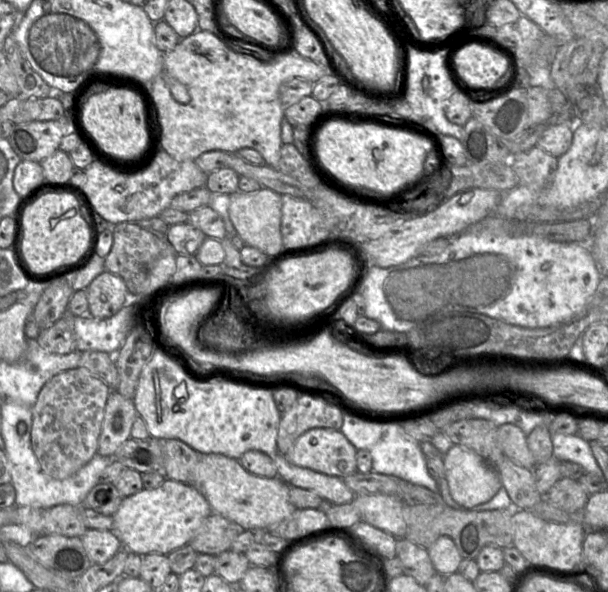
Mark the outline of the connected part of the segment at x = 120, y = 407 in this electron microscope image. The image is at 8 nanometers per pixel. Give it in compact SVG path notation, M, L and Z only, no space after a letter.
M111 390L105 405L97 454L113 457L119 446L131 438L131 429L137 416L133 398L126 398Z

